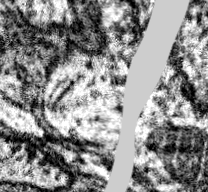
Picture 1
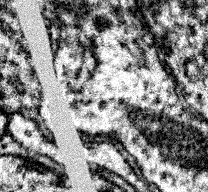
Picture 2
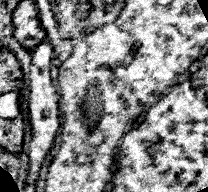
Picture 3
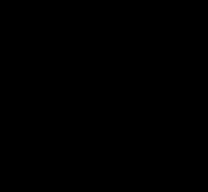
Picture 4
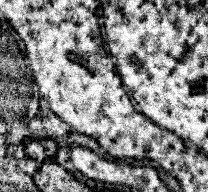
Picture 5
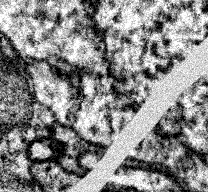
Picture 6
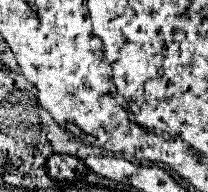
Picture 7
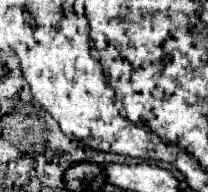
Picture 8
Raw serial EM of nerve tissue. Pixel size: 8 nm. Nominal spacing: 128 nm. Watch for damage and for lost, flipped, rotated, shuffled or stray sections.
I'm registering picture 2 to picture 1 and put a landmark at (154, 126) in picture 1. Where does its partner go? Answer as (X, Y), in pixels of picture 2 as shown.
(161, 119)

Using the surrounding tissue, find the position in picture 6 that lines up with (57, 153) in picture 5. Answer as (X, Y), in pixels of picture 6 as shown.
(49, 145)

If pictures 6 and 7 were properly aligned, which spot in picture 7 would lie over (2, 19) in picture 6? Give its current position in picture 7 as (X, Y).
(9, 26)

